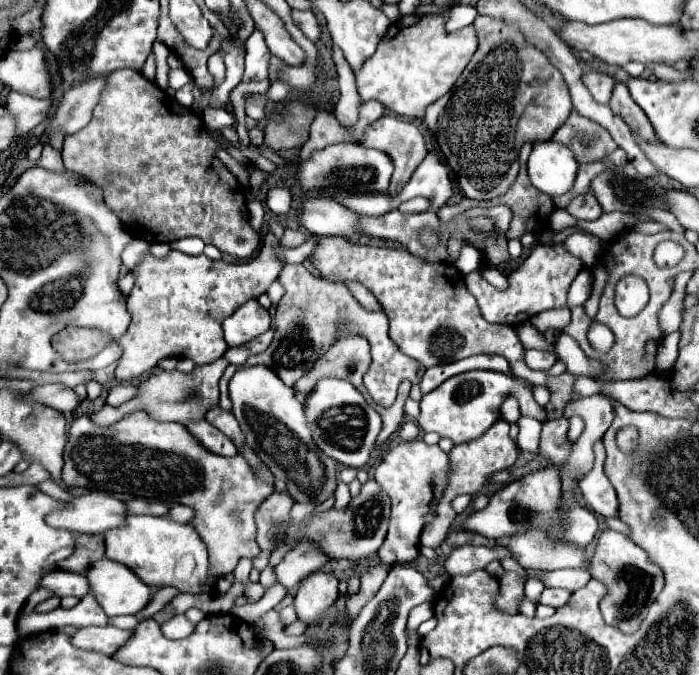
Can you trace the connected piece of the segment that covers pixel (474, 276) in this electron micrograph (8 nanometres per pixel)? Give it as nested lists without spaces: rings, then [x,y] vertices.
[[[537,243],[529,257],[507,275],[507,289],[497,289],[489,285],[479,271],[463,275],[463,281],[469,293],[477,299],[483,317],[490,323],[509,323],[515,325],[519,321],[527,321],[531,315],[545,311],[545,309],[561,309],[567,307],[567,291],[577,273],[583,269],[583,263],[573,257],[563,243]]]

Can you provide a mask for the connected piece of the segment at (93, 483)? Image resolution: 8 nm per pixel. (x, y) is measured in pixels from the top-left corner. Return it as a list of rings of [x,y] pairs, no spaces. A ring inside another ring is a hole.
[[[133,413],[117,425],[97,427],[83,415],[69,429],[63,459],[61,479],[69,487],[89,485],[97,491],[127,493],[195,509],[189,525],[207,545],[211,577],[231,573],[241,557],[255,559],[261,553],[255,543],[253,513],[275,487],[261,481],[243,455],[227,459],[205,451],[181,423],[157,423],[145,413]]]

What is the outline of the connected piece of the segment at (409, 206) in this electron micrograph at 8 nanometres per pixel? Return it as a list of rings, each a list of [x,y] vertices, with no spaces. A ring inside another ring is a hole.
[[[417,197],[417,199],[411,199],[407,203],[401,203],[399,209],[403,213],[421,213],[421,211],[427,211],[429,209],[429,201],[423,199],[423,197]]]

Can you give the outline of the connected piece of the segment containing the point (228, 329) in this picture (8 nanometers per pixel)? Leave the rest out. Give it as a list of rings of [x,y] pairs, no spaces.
[[[257,299],[241,305],[229,319],[223,321],[225,341],[231,347],[245,345],[247,341],[265,333],[269,327],[271,327],[271,315],[257,303]]]

